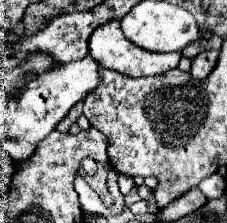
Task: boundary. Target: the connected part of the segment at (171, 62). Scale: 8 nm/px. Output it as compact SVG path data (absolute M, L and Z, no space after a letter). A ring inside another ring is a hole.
M109 20L101 26L97 26L89 38L89 56L93 56L101 66L109 68L109 70L115 70L115 72L121 72L121 74L127 74L127 76L155 76L155 74L163 74L171 68L177 68L179 60L181 60L181 54L179 52L169 52L169 54L163 54L163 52L147 52L135 44L131 44L121 28L119 28L119 20Z

